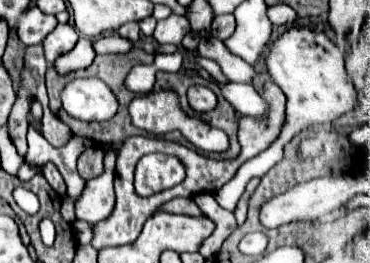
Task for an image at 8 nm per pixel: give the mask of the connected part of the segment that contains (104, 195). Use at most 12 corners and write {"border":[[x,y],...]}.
{"border":[[106,146],[104,174],[88,180],[76,220],[96,224],[114,210],[118,146]]}

